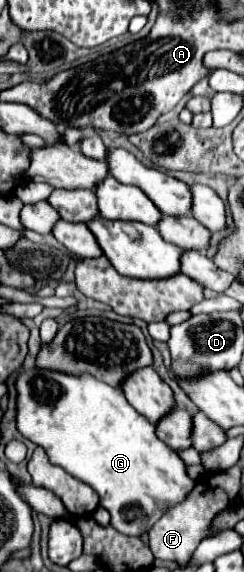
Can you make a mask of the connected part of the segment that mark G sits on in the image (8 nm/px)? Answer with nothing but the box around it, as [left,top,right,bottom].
[18,369,196,535]

